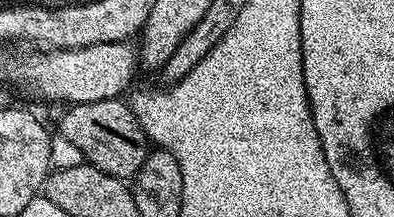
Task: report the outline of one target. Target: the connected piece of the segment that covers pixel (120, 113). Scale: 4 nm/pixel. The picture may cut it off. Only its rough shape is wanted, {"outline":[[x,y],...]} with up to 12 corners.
{"outline":[[125,100],[80,103],[57,132],[85,164],[123,179],[148,138]]}

